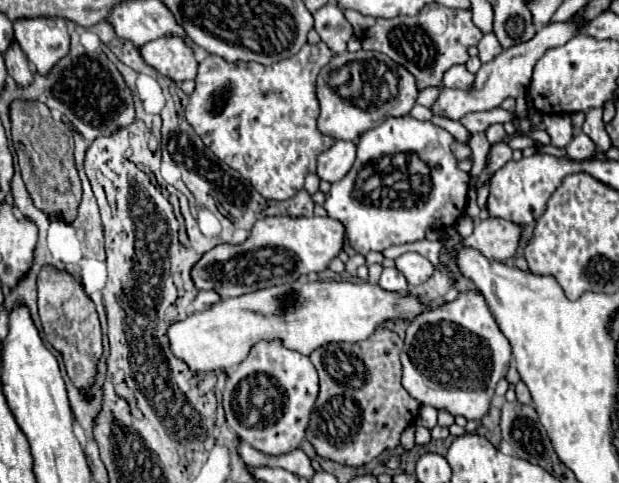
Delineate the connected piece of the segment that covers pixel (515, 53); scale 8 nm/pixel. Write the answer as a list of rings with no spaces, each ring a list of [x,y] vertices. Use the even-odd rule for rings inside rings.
[[[569,18],[565,22],[549,22],[547,26],[539,28],[531,40],[513,44],[511,48],[505,48],[499,56],[495,56],[495,60],[483,64],[481,70],[475,74],[475,82],[469,90],[443,88],[441,96],[433,104],[433,112],[437,116],[443,116],[443,118],[459,120],[461,116],[465,116],[469,112],[493,110],[493,108],[501,106],[501,102],[509,96],[513,96],[513,98],[525,96],[527,88],[529,88],[529,82],[531,82],[533,66],[539,60],[539,56],[543,56],[543,52],[547,52],[549,48],[565,44],[567,40],[571,40],[575,34],[579,34],[579,28],[581,28],[581,24],[577,24],[577,18]]]

